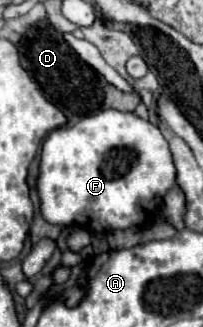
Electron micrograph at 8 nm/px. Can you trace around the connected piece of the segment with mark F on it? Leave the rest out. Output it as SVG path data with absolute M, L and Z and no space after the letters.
M106 109L76 125L54 129L40 159L38 195L48 223L80 225L90 231L114 231L146 225L164 193L174 187L176 169L160 129L134 113Z

